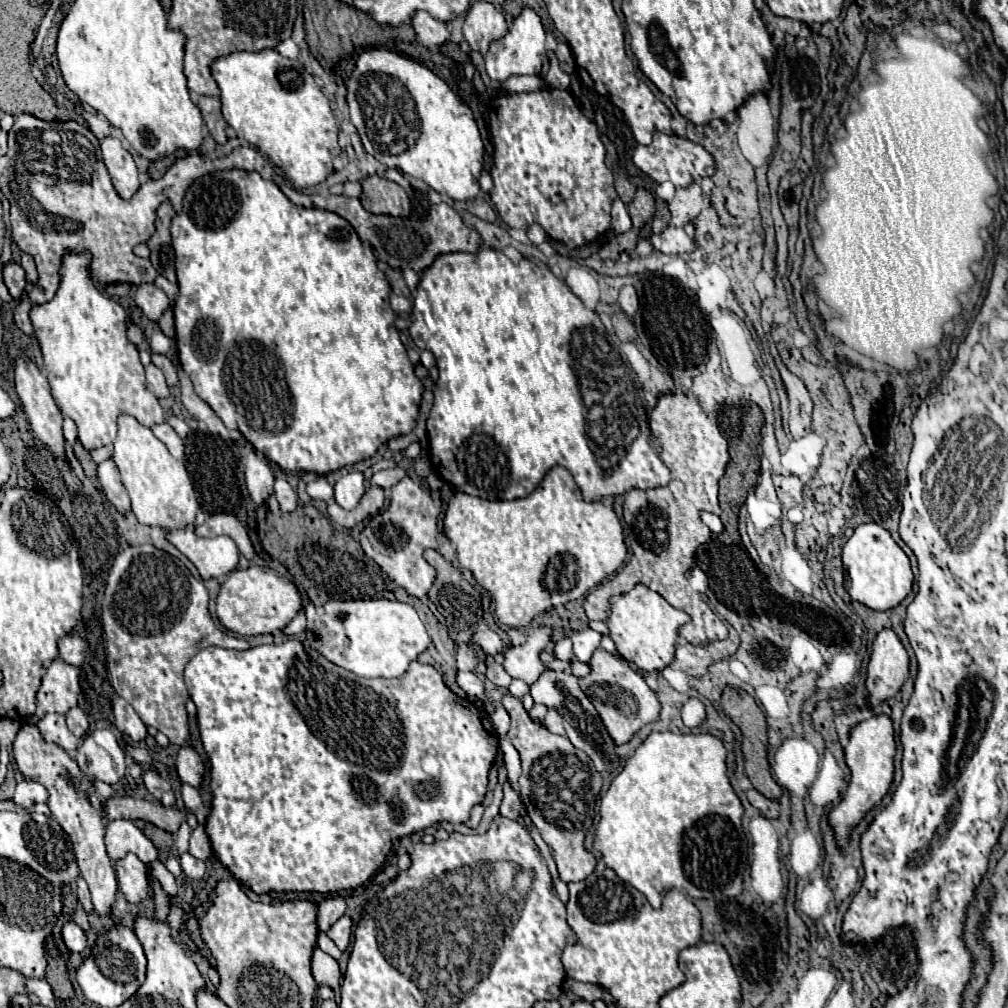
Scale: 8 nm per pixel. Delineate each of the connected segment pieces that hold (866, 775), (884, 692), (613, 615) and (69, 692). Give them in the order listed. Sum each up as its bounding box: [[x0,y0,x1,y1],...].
[[830,713,896,847],[866,629,910,705],[606,585,690,673],[36,659,78,719]]

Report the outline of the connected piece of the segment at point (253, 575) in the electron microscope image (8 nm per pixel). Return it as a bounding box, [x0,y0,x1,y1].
[216,567,302,637]

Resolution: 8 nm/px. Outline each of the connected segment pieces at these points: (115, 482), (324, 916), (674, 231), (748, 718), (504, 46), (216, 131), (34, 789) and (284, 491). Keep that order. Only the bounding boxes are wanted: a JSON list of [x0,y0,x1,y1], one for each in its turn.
[[98,459,130,517],[318,897,346,931],[650,227,698,255],[720,687,782,799],[484,9,548,83],[198,97,228,143],[12,779,48,809],[274,479,298,511]]

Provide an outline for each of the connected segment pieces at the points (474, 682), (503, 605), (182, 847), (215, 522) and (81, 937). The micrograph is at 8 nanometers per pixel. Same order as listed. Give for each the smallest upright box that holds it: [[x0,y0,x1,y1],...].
[[456,671,484,697],[442,467,626,627],[176,823,192,853],[212,513,256,559],[62,921,86,953]]

